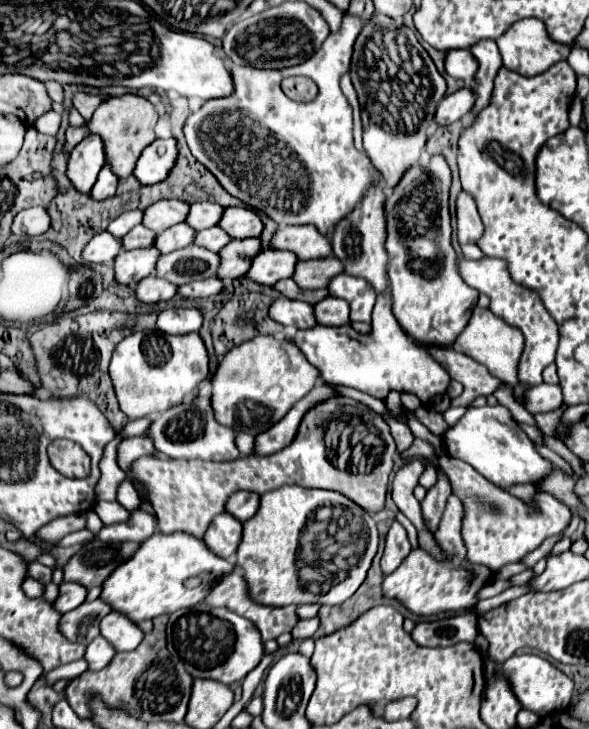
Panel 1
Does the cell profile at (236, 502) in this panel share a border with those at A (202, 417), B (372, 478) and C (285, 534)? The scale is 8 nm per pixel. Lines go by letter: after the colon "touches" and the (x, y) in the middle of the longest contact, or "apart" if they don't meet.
A: apart
B: touches (241, 490)
C: touches (255, 511)

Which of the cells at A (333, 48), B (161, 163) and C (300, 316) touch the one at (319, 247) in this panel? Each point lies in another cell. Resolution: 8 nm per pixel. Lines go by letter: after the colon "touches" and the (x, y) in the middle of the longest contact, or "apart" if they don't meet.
A: touches (307, 224)
B: apart
C: apart

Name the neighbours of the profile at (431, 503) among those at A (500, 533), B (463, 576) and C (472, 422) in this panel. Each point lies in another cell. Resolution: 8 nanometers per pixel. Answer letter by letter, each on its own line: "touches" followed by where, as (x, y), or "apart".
A: touches (448, 481)
B: touches (443, 513)
C: apart

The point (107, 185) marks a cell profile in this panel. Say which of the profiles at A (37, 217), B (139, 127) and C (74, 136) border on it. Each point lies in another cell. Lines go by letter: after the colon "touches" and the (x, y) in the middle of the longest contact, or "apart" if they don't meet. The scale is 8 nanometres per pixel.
A: apart
B: touches (114, 169)
C: apart

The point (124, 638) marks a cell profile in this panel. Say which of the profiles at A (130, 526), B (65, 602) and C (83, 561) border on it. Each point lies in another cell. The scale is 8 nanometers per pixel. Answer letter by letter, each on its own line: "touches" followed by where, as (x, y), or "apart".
A: apart
B: apart
C: apart

